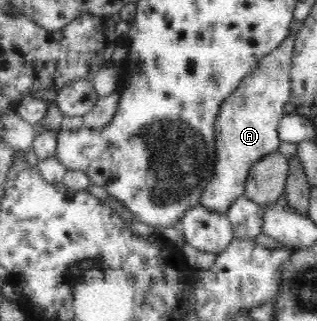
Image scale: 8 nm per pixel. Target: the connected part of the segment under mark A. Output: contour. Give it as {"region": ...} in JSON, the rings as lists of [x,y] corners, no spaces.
{"region":[[[293,23],[288,37],[279,48],[264,56],[255,72],[244,78],[239,88],[223,101],[215,119],[216,161],[213,177],[201,194],[198,205],[227,214],[231,203],[245,193],[245,183],[251,166],[261,158],[279,152],[282,143],[277,127],[285,115],[283,107],[290,98],[290,65],[299,23]]]}

